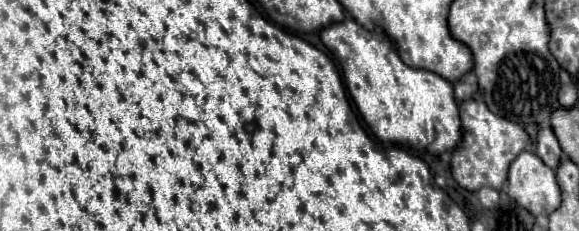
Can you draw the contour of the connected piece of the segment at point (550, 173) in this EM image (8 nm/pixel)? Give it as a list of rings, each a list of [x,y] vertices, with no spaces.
[[[522,151],[510,165],[506,193],[532,215],[550,215],[560,205],[554,169],[534,151]]]

